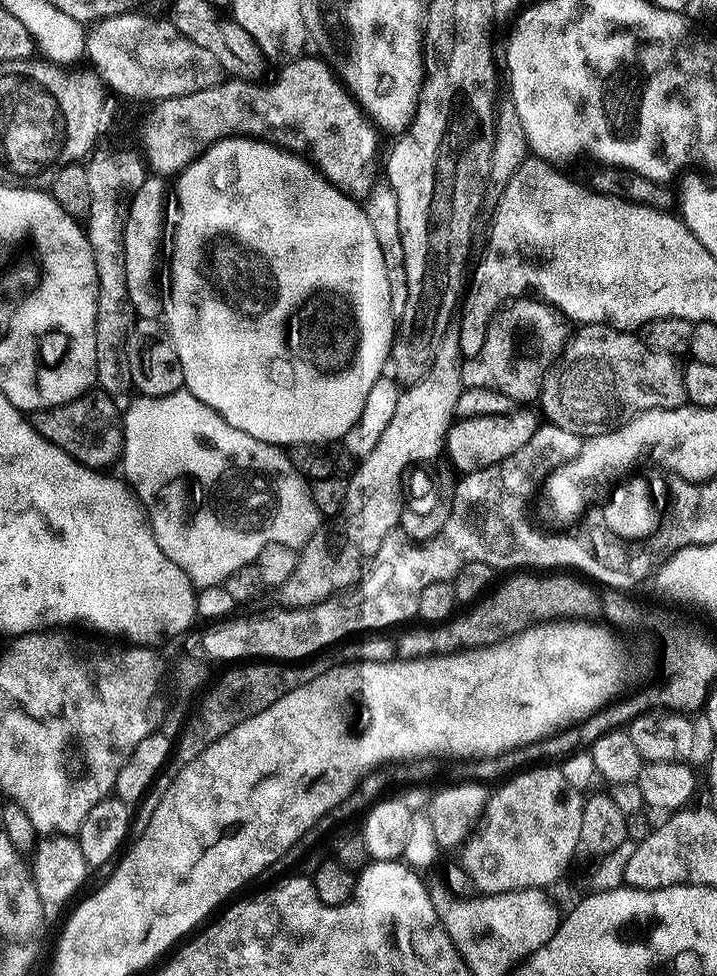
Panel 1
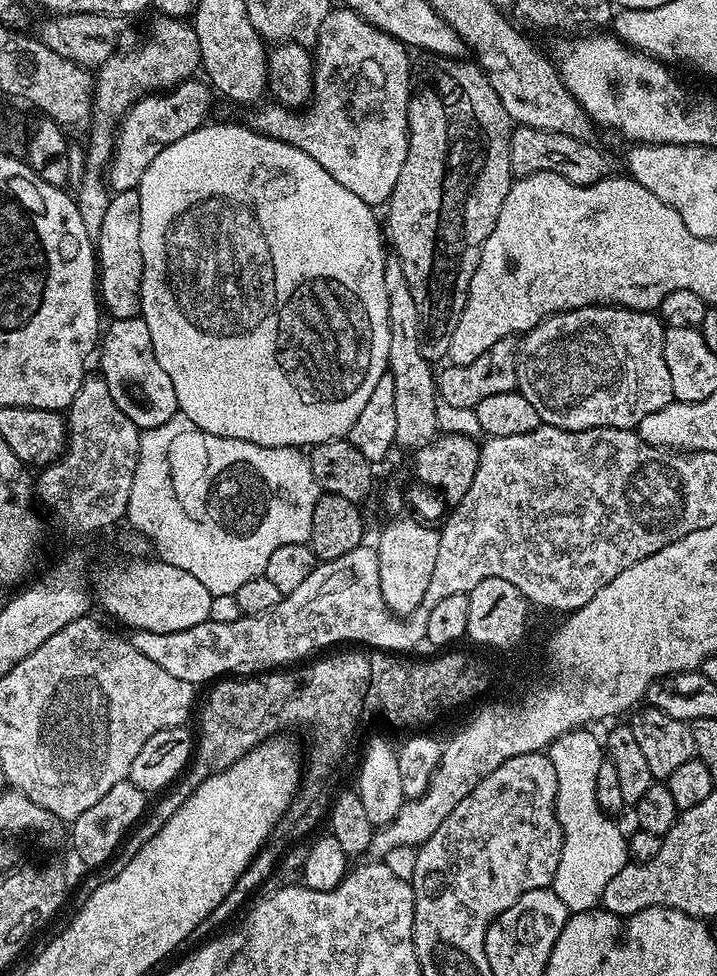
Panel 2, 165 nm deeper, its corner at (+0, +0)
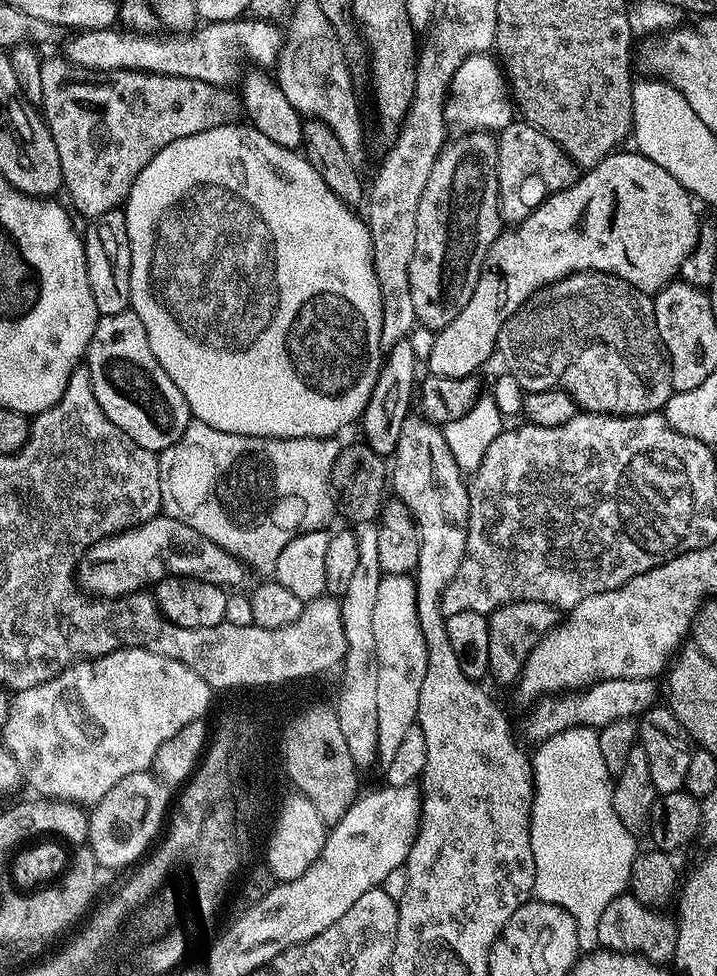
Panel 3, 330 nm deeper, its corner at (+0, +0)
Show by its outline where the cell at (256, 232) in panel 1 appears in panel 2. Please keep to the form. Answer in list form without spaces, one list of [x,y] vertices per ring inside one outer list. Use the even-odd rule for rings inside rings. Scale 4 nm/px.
[[[205,123],[203,128],[194,130],[178,138],[178,142],[174,142],[168,148],[163,148],[158,158],[150,162],[146,174],[142,174],[140,179],[140,242],[146,242],[146,238],[156,240],[160,234],[160,276],[156,278],[164,280],[166,248],[168,256],[174,262],[170,270],[174,296],[168,296],[168,316],[160,316],[164,312],[154,312],[162,310],[162,296],[154,296],[152,302],[148,298],[150,308],[140,306],[140,316],[150,329],[150,342],[154,342],[154,358],[158,358],[162,370],[170,374],[170,382],[174,382],[177,409],[186,418],[190,418],[190,422],[194,422],[196,428],[204,432],[222,438],[254,442],[267,448],[311,446],[347,437],[350,426],[354,426],[358,418],[358,413],[366,407],[378,378],[382,378],[382,374],[388,371],[390,326],[388,291],[384,277],[386,240],[382,235],[381,221],[380,224],[376,221],[376,216],[372,213],[375,212],[373,205],[362,202],[358,194],[350,194],[346,186],[334,182],[334,178],[330,178],[330,174],[326,174],[326,170],[322,170],[322,166],[318,166],[318,162],[314,162],[310,154],[281,140],[264,136],[251,126],[243,128],[240,124],[212,123]],[[156,210],[166,210],[166,220],[158,222],[160,214]]]

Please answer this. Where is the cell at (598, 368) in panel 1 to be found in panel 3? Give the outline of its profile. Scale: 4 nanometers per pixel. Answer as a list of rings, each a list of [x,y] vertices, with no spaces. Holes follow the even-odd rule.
[[[576,272],[572,276],[556,280],[553,284],[547,284],[540,291],[535,292],[502,326],[498,348],[501,353],[504,351],[504,364],[508,367],[505,369],[520,383],[524,392],[541,392],[561,388],[563,392],[571,394],[577,409],[586,412],[601,412],[607,416],[641,416],[647,412],[660,412],[673,393],[672,367],[668,361],[668,354],[664,350],[664,343],[660,341],[658,322],[654,322],[652,302],[653,297],[649,293],[630,286],[630,282],[626,282],[622,278],[607,276],[604,272]]]

